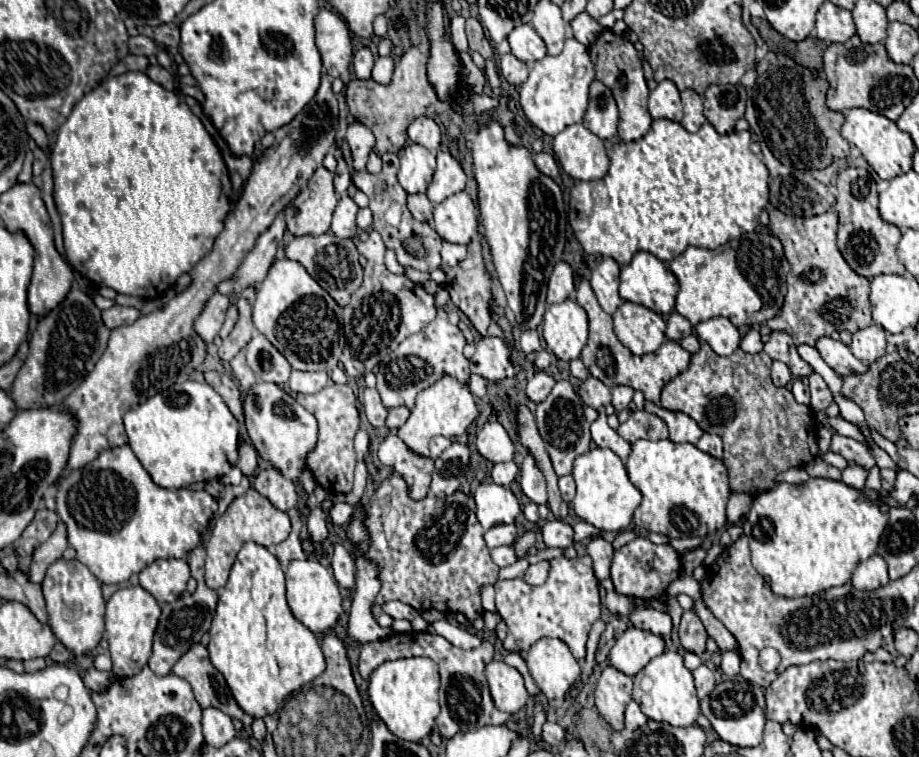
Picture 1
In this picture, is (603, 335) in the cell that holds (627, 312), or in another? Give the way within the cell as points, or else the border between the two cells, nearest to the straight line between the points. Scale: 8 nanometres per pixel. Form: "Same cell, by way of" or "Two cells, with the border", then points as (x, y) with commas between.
Two cells, with the border (612, 315), (615, 336), (621, 341), (623, 346), (629, 348), (637, 356), (656, 352), (666, 340)

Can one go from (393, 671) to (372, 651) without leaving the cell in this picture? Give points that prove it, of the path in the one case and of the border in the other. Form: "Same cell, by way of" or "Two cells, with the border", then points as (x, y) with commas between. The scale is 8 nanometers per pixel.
Two cells, with the border (368, 680), (373, 670), (378, 668), (383, 662), (401, 658), (427, 657), (434, 660), (436, 665), (438, 665), (440, 674), (439, 702)

